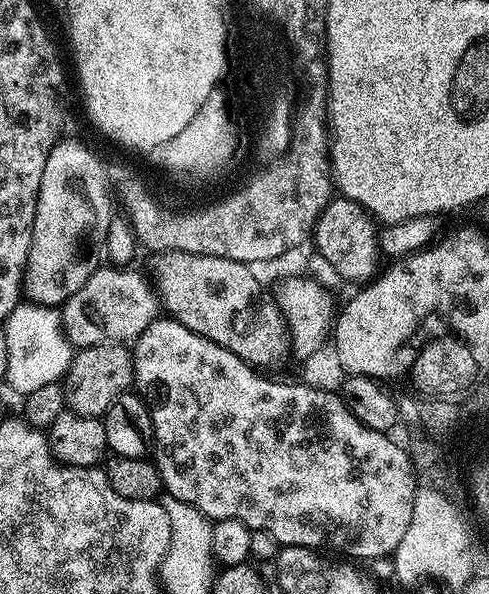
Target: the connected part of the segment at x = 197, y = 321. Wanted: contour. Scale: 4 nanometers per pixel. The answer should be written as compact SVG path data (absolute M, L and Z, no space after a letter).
M166 250L158 253L157 258L157 282L155 278L155 286L159 291L160 301L169 308L168 313L179 324L183 324L187 328L191 328L191 332L195 332L199 336L203 336L209 342L214 342L216 346L227 348L227 352L235 352L235 356L239 356L239 360L243 360L248 366L254 368L265 368L261 366L277 366L285 357L291 354L291 331L285 321L285 316L281 312L281 307L277 305L272 297L269 298L265 294L261 294L261 282L253 275L254 267L252 265L236 262L235 260L227 260L223 256L203 256L202 254L188 254L187 252L179 252L178 250Z

